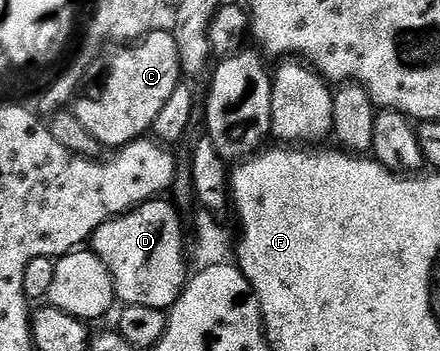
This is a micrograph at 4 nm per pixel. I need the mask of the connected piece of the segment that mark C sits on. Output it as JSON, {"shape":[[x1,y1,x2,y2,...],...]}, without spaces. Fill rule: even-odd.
{"shape":[[153,30,132,46,118,47,109,60,109,76,105,76,89,93,78,95,71,104,75,118,106,149,116,150,152,133,155,118,167,106,167,98,175,94,183,73,179,46,172,31]]}

